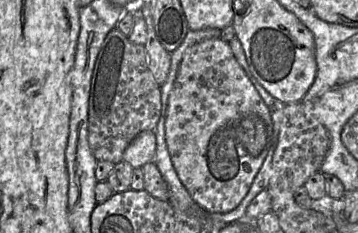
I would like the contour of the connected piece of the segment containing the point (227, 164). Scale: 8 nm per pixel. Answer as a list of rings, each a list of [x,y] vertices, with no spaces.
[[[220,38],[207,39],[195,43],[185,51],[180,62],[173,87],[169,93],[164,126],[167,149],[180,181],[192,197],[193,201],[209,213],[228,213],[241,203],[248,193],[256,174],[260,170],[263,161],[267,156],[273,135],[273,123],[269,109],[247,77],[243,68],[235,59],[229,44],[229,42],[225,42]]]

